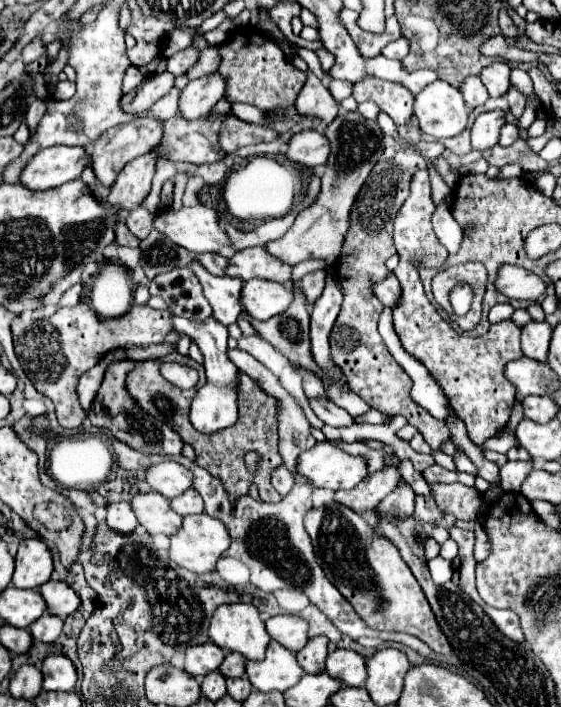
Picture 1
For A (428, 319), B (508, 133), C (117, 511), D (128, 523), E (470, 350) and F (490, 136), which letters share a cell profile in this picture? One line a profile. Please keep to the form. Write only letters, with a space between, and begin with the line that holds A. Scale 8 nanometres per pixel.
A E
B
C D
F

